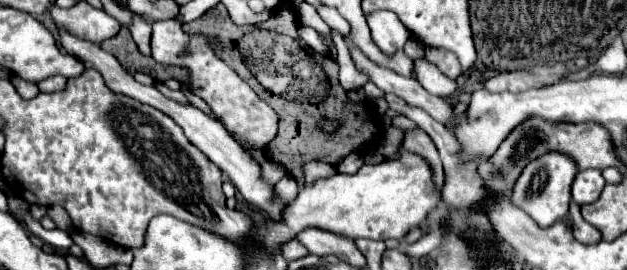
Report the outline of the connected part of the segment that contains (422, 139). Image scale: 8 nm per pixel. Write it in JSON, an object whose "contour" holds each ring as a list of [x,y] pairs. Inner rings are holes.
{"contour":[[[420,128],[406,130],[404,132],[404,148],[410,148],[410,152],[420,154],[420,156],[424,156],[430,162],[430,166],[434,170],[434,182],[438,184],[438,188],[442,188],[444,172],[442,172],[442,164],[440,164],[440,158],[438,158],[438,150],[436,150],[432,138],[424,130],[420,130]]]}

